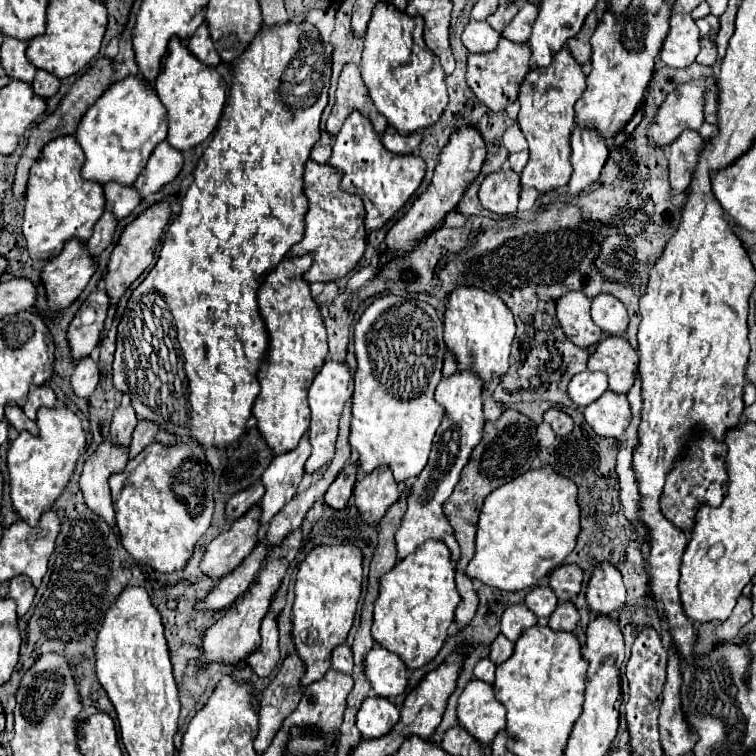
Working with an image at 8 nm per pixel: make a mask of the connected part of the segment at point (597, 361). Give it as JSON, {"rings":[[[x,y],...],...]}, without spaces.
{"rings":[[[608,336],[598,344],[588,360],[588,370],[602,370],[608,374],[608,384],[612,392],[626,394],[634,380],[638,368],[638,354],[622,336]]]}

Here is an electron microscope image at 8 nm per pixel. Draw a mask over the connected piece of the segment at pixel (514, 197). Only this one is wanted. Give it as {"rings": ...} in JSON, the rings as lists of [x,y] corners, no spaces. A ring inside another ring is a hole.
{"rings":[[[500,170],[490,176],[480,186],[480,202],[484,208],[498,216],[510,216],[518,208],[520,198],[520,178],[512,170]]]}

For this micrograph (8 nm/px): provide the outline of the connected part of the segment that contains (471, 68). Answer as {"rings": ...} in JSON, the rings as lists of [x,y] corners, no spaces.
{"rings":[[[500,40],[496,50],[486,54],[468,54],[468,70],[466,70],[466,84],[476,94],[476,98],[488,106],[492,112],[502,112],[508,104],[518,98],[520,84],[530,70],[528,48],[524,44],[516,44],[510,40]]]}

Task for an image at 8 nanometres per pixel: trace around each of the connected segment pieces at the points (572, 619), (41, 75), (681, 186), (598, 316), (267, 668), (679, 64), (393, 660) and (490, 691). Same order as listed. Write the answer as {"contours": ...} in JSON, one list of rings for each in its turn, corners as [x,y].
{"contours":[[[[564,602],[560,604],[548,618],[548,628],[552,628],[554,632],[572,632],[578,624],[580,616],[578,616],[578,610],[574,608],[572,602]]],[[[40,70],[36,72],[32,82],[32,88],[40,98],[54,96],[58,92],[58,86],[60,86],[60,80],[56,80],[56,76],[48,76],[46,72],[40,72]]],[[[688,130],[684,132],[684,136],[680,136],[680,140],[676,140],[676,144],[672,144],[672,148],[668,148],[668,172],[670,172],[668,180],[670,180],[672,196],[688,188],[692,170],[696,166],[704,142],[706,140],[698,136],[696,130]]],[[[604,292],[592,300],[592,320],[608,334],[624,334],[628,326],[628,312],[616,296]]],[[[266,614],[266,618],[262,620],[262,628],[260,628],[260,634],[262,634],[262,644],[256,652],[252,652],[246,660],[246,664],[260,676],[268,676],[276,662],[278,662],[278,626],[276,626],[276,618],[274,614]]],[[[672,14],[670,32],[664,40],[660,60],[670,68],[686,68],[700,50],[700,34],[690,14]]],[[[378,644],[364,658],[364,678],[380,698],[396,698],[408,684],[408,670],[398,656],[380,648]]],[[[482,680],[468,682],[458,698],[458,722],[480,746],[492,744],[494,736],[504,728],[504,706],[494,698],[494,688]]]]}

